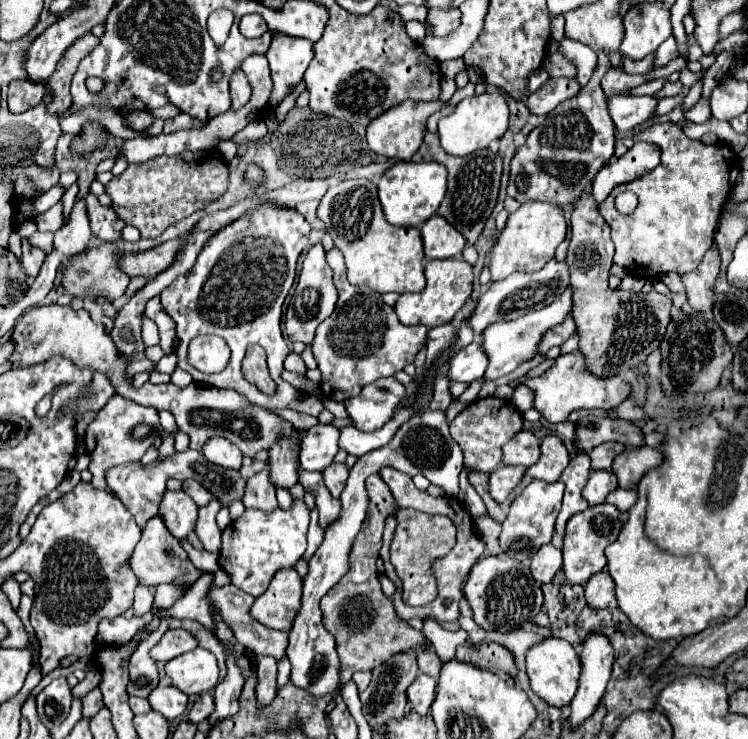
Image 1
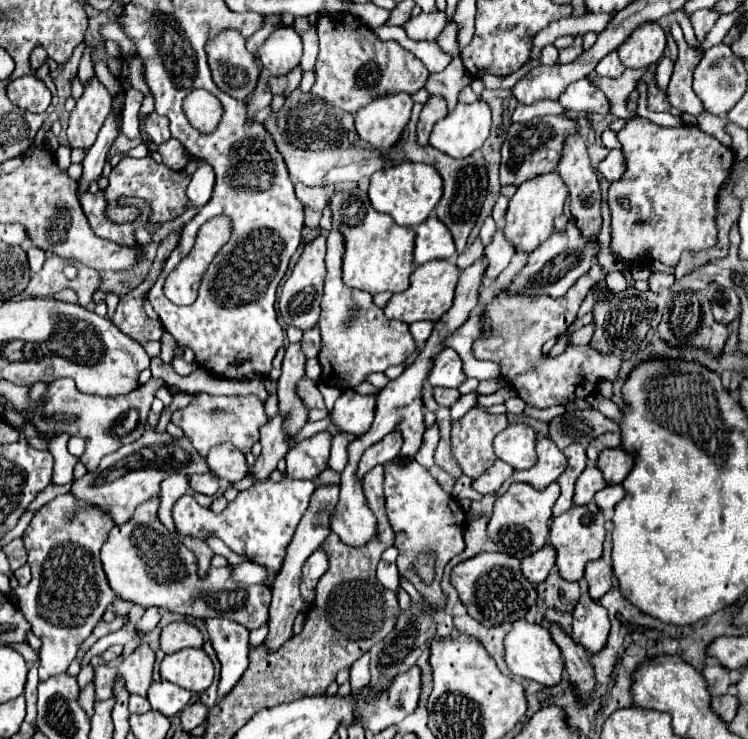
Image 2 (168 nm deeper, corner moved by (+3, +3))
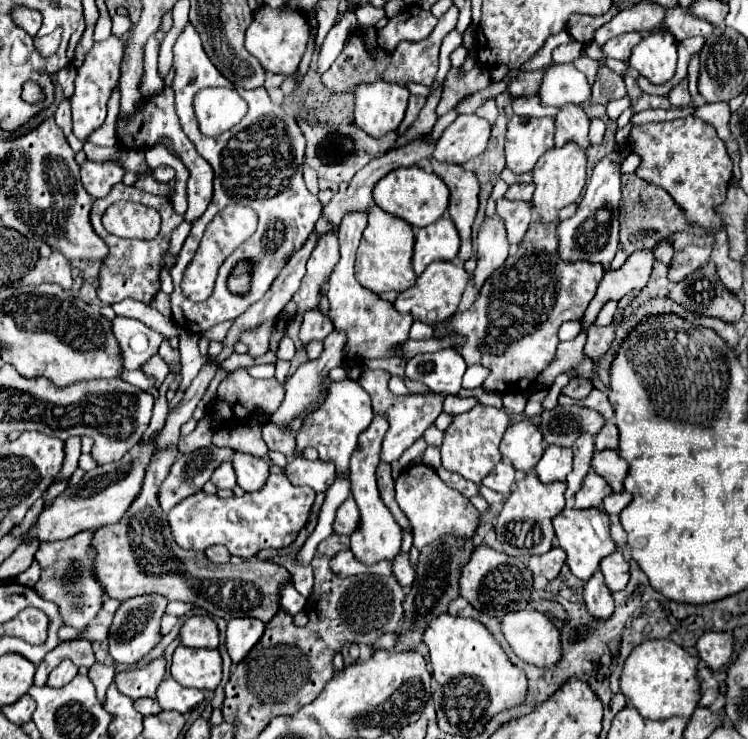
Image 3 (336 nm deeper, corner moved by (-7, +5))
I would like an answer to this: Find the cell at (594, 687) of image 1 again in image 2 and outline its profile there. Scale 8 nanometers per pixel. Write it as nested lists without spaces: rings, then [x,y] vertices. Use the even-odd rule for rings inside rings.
[[[582,593],[576,609],[574,609],[574,631],[572,639],[586,649],[588,655],[596,655],[606,647],[610,621],[606,609],[590,599],[588,593]]]

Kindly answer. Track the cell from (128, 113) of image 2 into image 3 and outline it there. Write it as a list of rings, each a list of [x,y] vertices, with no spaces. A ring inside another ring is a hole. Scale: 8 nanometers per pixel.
[[[150,35],[144,47],[144,81],[140,87],[140,93],[144,97],[152,97],[164,87],[164,79],[158,75],[158,49],[160,41],[156,35]]]

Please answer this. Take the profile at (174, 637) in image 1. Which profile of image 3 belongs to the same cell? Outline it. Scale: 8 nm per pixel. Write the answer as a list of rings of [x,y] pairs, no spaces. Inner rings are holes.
[[[190,617],[184,621],[180,629],[180,641],[186,647],[218,647],[218,627],[212,617]]]

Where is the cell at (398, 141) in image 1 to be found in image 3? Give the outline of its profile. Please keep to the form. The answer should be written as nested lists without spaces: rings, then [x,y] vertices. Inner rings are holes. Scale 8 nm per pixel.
[[[360,83],[354,89],[354,123],[372,137],[396,131],[404,119],[410,91],[396,83]]]

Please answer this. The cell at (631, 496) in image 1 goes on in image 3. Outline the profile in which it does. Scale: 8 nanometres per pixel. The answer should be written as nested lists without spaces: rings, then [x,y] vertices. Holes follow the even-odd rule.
[[[622,491],[622,493],[612,493],[612,495],[608,495],[608,497],[604,499],[602,509],[604,509],[610,517],[620,515],[620,513],[622,513],[622,509],[630,503],[630,499],[632,499],[632,497],[630,497],[626,491]]]

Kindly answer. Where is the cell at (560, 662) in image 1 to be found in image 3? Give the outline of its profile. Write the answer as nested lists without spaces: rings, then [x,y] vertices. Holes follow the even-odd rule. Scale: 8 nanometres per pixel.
[[[512,611],[502,619],[502,633],[514,653],[536,667],[552,667],[560,659],[560,631],[540,611]]]

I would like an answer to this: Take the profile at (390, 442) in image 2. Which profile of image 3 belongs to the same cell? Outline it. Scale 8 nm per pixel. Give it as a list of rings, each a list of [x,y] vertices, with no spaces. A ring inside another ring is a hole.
[[[364,369],[360,379],[358,379],[358,383],[372,397],[374,413],[388,419],[390,427],[384,435],[382,453],[380,453],[380,459],[386,461],[386,463],[396,461],[416,439],[420,439],[424,435],[426,427],[430,427],[436,421],[436,417],[442,413],[442,401],[444,401],[442,393],[416,393],[416,395],[396,396],[388,389],[390,376],[390,373],[383,370]]]

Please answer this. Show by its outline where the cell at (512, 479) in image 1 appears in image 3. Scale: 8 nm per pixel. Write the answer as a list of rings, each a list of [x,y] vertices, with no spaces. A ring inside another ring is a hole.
[[[500,461],[490,473],[486,479],[482,479],[482,485],[502,493],[504,497],[512,491],[512,485],[514,485],[514,467],[508,463],[508,461]]]

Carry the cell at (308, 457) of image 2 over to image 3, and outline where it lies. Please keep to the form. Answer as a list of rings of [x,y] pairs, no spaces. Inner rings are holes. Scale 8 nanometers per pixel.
[[[304,457],[292,459],[286,465],[284,473],[292,485],[306,485],[306,487],[312,487],[316,493],[326,491],[336,479],[336,471],[332,463],[320,463],[320,459],[308,461]]]

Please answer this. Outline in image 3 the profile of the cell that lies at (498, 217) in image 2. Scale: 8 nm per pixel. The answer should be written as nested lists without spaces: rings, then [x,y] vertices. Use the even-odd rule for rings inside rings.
[[[514,183],[514,185],[508,187],[506,197],[508,199],[524,199],[524,201],[530,201],[532,199],[532,193],[534,193],[534,185],[532,183]]]

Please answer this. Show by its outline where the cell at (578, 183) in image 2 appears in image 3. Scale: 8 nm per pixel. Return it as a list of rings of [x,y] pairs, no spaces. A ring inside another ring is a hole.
[[[562,105],[558,115],[556,115],[556,145],[564,145],[566,141],[576,141],[580,147],[590,145],[588,141],[588,127],[590,121],[582,107],[578,105]]]

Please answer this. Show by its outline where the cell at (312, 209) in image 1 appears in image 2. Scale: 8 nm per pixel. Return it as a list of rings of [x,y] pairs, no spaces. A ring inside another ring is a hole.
[[[296,183],[296,197],[304,205],[304,209],[314,209],[314,211],[324,211],[330,199],[324,187],[306,187],[302,183]]]

